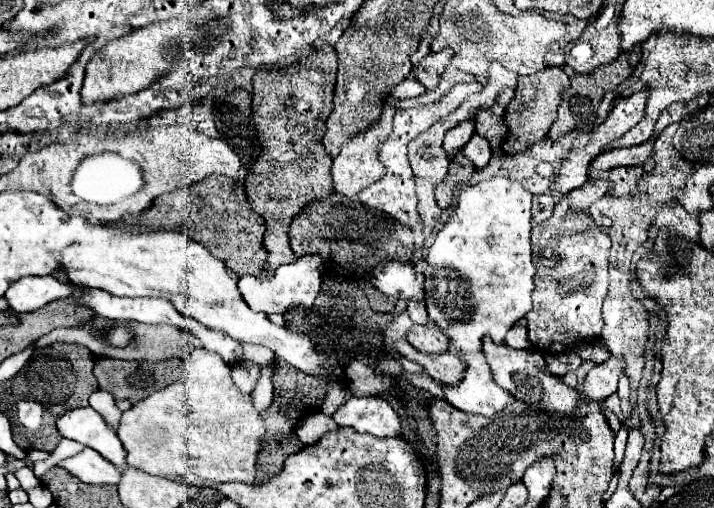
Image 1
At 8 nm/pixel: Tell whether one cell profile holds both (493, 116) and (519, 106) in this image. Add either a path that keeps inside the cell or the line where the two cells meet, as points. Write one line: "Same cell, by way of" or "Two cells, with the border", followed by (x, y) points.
Two cells, with the border (502, 153), (502, 141), (507, 135), (504, 113), (508, 103), (514, 98), (515, 88)

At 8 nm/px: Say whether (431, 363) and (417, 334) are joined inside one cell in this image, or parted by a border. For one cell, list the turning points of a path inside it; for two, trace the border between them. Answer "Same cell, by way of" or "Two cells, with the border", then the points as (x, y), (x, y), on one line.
Two cells, with the border (406, 340), (408, 340), (408, 343), (410, 343), (410, 345), (412, 345), (412, 347), (415, 347), (418, 351), (433, 354), (447, 352)

